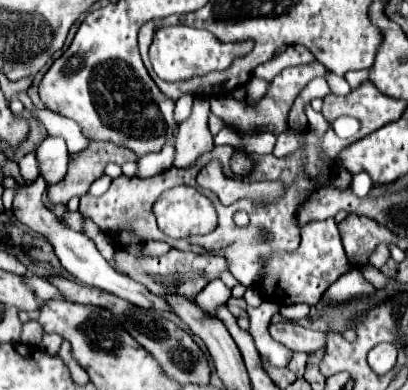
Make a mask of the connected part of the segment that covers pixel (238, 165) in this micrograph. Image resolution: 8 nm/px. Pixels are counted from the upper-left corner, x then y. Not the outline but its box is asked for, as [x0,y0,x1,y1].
[231,151,253,175]

